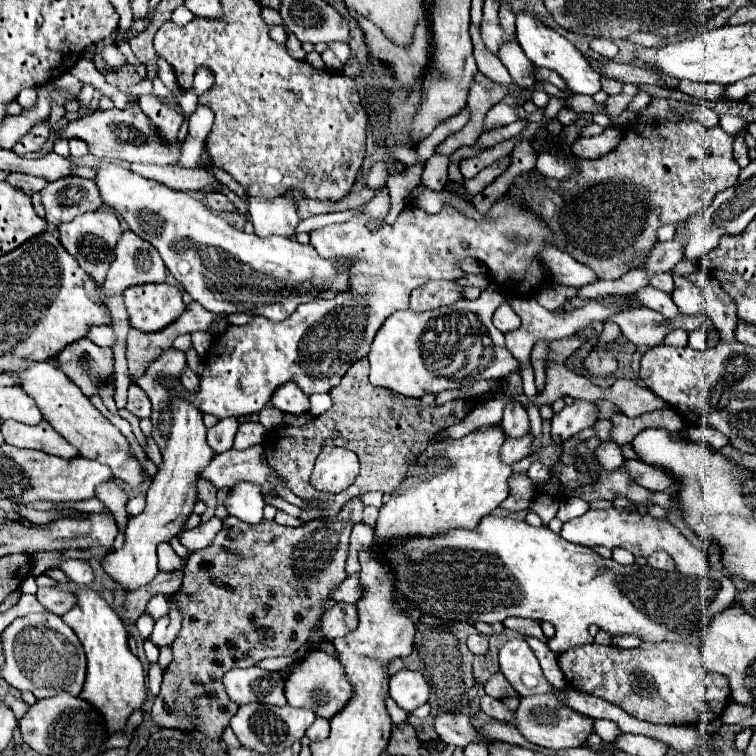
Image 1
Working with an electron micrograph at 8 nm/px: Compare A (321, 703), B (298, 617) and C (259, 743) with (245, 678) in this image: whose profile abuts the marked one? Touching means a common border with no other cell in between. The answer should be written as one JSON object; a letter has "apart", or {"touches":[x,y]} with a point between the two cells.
{"A":{"touches":[283,688]},"B":{"touches":[224,686]},"C":{"touches":[264,702]}}

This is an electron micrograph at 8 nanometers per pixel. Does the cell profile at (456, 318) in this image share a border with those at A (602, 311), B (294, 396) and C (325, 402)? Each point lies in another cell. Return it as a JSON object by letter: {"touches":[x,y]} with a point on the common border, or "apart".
{"A":{"touches":[511,353]},"B":"apart","C":"apart"}

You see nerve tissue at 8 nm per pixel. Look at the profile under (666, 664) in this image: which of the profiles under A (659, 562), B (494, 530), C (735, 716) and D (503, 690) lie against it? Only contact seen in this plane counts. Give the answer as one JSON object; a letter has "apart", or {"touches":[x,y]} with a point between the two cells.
{"A":"apart","B":{"touches":[673,641]},"C":{"touches":[723,709]},"D":"apart"}

